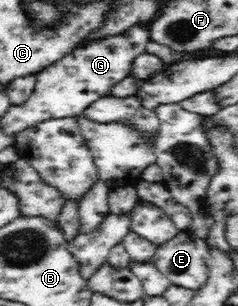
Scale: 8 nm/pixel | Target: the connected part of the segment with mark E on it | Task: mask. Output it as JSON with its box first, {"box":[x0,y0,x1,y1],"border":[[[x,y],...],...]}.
{"box":[151,232,209,290],"border":[[[180,232],[157,246],[151,263],[172,284],[197,290],[209,276],[209,249],[202,239],[189,232]]]}

